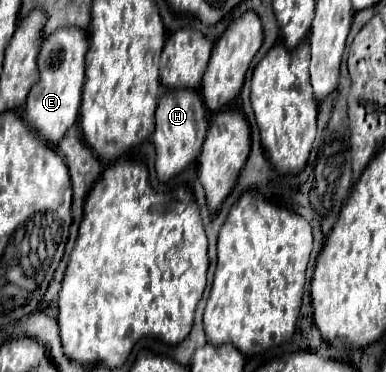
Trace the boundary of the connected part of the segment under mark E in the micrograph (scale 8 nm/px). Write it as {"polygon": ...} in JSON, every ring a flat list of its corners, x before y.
{"polygon":[[77,27,57,29,47,35,39,53,39,81,31,87,25,103,27,125,45,137,49,143,57,143,69,127,77,123,81,107,81,89,85,83,85,53,87,53,87,33]]}

